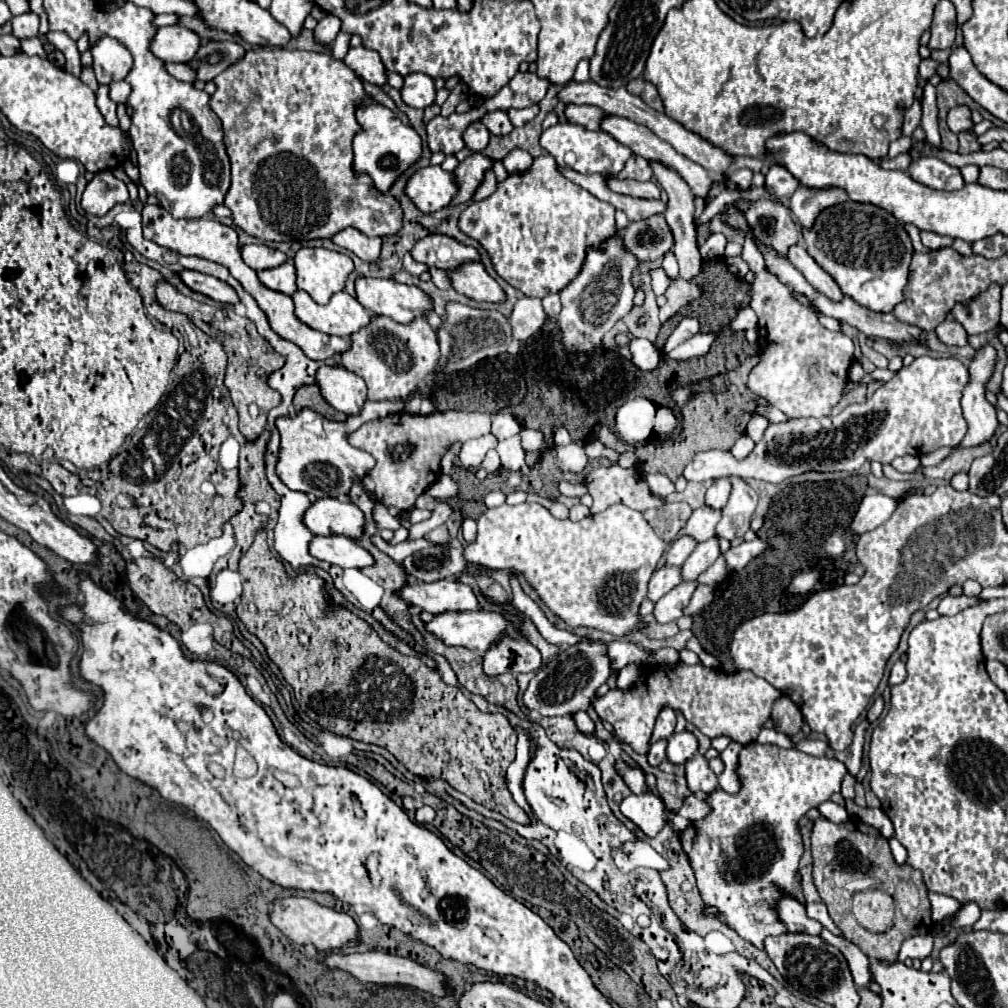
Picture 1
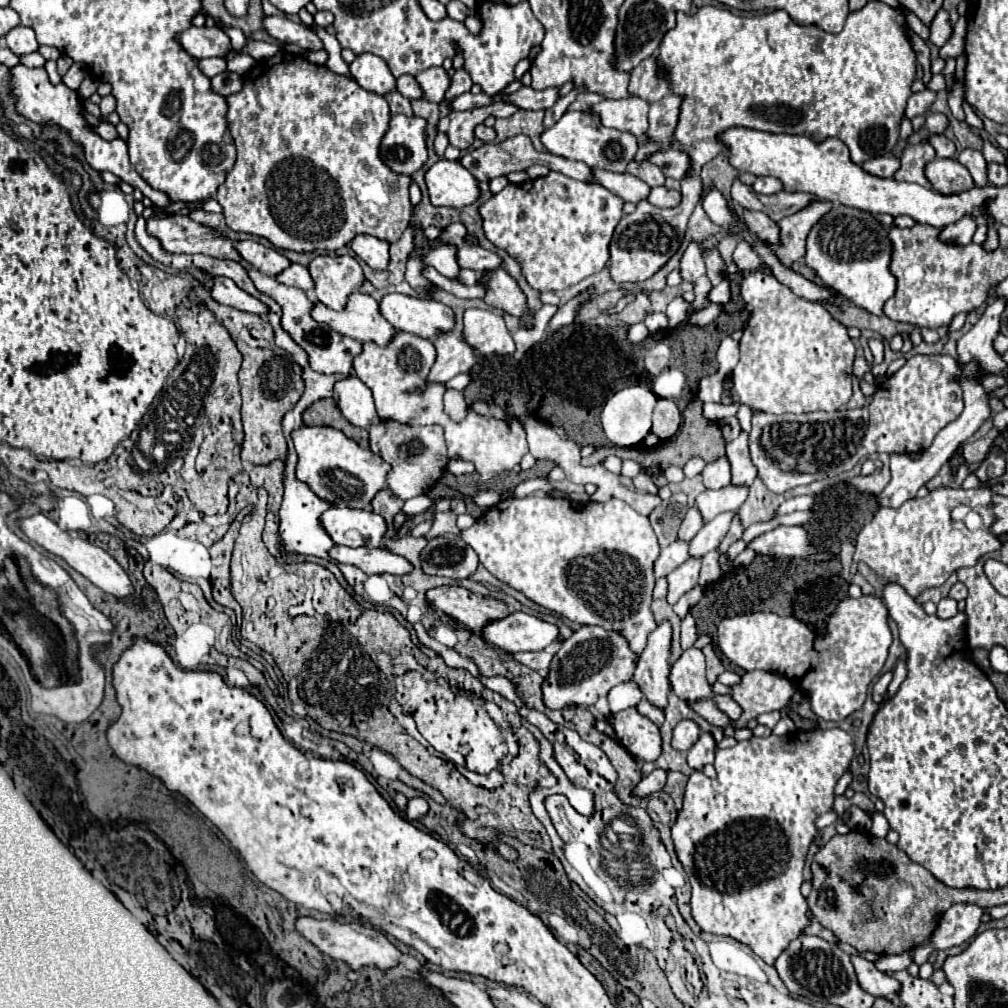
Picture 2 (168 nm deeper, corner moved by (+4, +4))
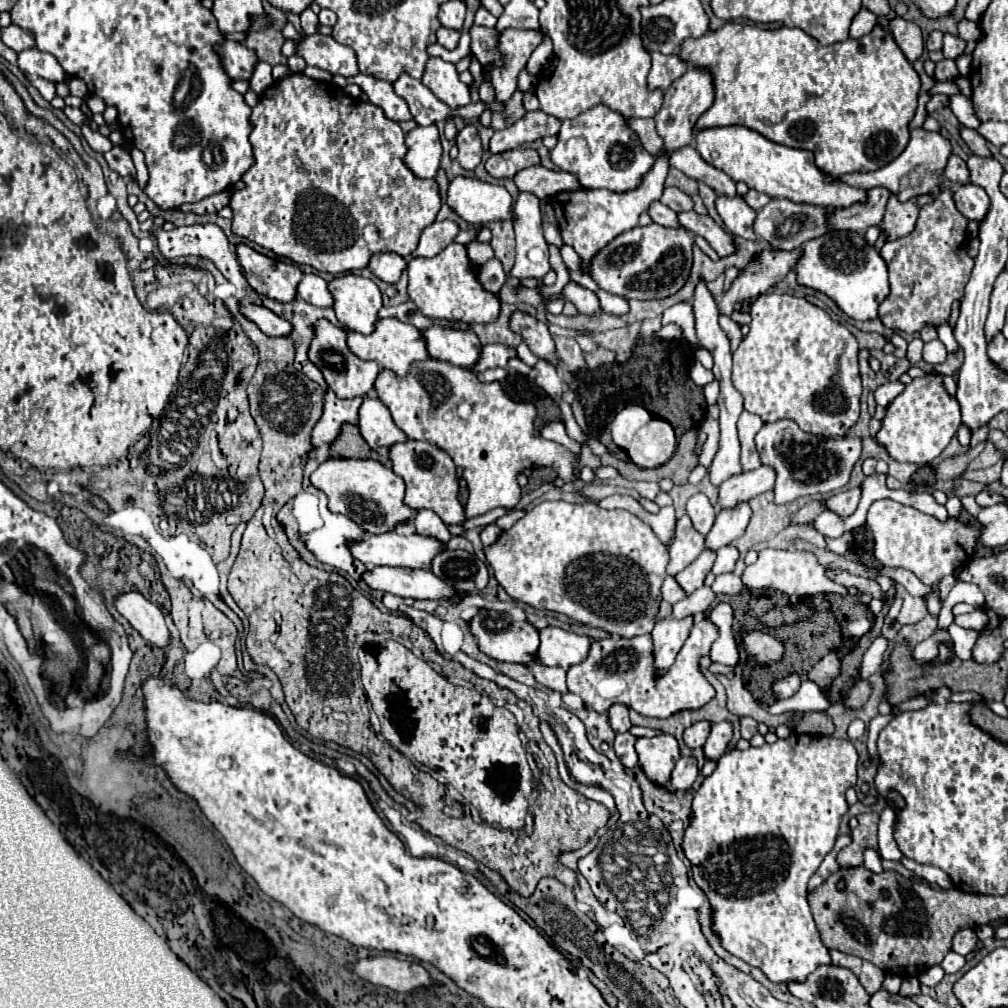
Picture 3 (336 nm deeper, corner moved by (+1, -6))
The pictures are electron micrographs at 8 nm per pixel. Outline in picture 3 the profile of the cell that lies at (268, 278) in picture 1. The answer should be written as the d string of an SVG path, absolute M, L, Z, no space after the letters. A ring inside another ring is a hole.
M305 274L297 286L297 296L313 306L333 306L333 298L327 290L327 282L317 274Z

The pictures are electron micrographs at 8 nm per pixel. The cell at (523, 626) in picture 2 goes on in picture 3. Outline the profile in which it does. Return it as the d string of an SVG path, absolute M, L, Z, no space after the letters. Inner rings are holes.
M551 626L539 630L539 640L541 644L535 652L537 662L545 666L561 666L565 670L585 660L591 642L587 636L577 636L563 628L551 628Z

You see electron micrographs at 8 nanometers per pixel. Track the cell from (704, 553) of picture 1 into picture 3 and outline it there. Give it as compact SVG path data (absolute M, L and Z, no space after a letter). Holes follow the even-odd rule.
M741 504L735 510L719 512L711 532L705 536L705 548L717 552L719 548L731 544L735 538L739 538L745 532L749 524L749 516L751 516L749 504Z

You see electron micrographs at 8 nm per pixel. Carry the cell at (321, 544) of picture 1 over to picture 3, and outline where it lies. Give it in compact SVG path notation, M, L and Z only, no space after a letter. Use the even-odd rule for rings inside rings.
M377 566L373 570L363 572L365 584L373 590L389 592L401 598L425 598L425 600L439 600L449 598L453 600L457 590L449 584L441 582L435 574L427 570L405 570L405 568L391 568L391 566Z

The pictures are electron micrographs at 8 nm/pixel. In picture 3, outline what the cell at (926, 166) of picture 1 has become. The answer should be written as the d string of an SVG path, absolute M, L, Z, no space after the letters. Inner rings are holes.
M955 184L953 202L959 212L969 220L981 220L989 210L989 198L985 190L975 184Z

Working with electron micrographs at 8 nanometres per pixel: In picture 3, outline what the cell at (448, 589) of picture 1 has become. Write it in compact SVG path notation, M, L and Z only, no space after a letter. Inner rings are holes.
M481 610L477 616L469 620L469 628L479 642L479 650L499 662L515 662L515 664L529 664L535 660L535 650L539 646L537 628L531 626L527 620L513 620L509 614L503 612L489 612Z

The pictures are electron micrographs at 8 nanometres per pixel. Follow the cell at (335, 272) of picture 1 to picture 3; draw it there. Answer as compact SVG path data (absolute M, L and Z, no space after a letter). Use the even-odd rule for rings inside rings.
M343 274L329 282L337 320L361 334L373 332L381 304L381 292L373 280L357 274Z

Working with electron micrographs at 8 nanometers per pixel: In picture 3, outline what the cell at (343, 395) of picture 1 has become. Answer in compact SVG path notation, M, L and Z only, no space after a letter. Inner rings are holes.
M363 398L363 404L359 408L359 422L357 428L365 442L371 448L379 446L391 446L395 442L405 442L405 434L395 426L387 406L379 398Z

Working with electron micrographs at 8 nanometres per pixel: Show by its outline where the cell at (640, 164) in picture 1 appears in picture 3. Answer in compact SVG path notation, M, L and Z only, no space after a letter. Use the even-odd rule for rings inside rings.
M667 186L667 188L663 190L663 194L661 194L661 202L667 204L667 206L669 206L671 210L675 210L675 212L691 210L691 208L693 208L691 198L689 198L685 192L681 192L679 188L673 188L673 186Z

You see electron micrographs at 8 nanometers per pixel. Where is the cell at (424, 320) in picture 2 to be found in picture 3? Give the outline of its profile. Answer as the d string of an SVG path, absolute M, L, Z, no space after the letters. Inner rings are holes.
M429 326L421 330L425 348L431 358L445 360L461 368L473 366L479 354L479 338L471 330L455 330L447 326Z

